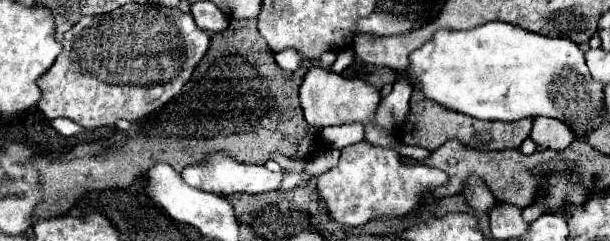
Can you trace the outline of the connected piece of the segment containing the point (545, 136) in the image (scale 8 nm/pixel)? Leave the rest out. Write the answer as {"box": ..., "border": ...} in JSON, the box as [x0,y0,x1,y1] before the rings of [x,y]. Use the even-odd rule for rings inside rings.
{"box":[529,117,575,149],"border":[[[535,117],[529,137],[539,147],[547,149],[565,149],[575,139],[575,135],[569,131],[567,125],[549,117]]]}

